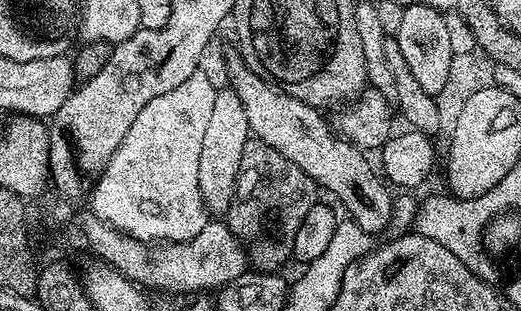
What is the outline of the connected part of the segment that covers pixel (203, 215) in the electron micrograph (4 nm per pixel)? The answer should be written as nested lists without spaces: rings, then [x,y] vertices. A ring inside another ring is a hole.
[[[196,72],[185,80],[185,84],[177,84],[173,92],[165,92],[165,96],[149,100],[149,104],[141,108],[137,120],[133,120],[133,128],[125,132],[125,140],[121,140],[117,152],[113,152],[103,173],[95,179],[89,194],[90,213],[122,234],[152,244],[188,242],[201,233],[208,224],[209,215],[203,207],[201,190],[197,188],[197,163],[201,161],[201,140],[213,109],[216,89],[216,83],[211,83],[203,72]]]

